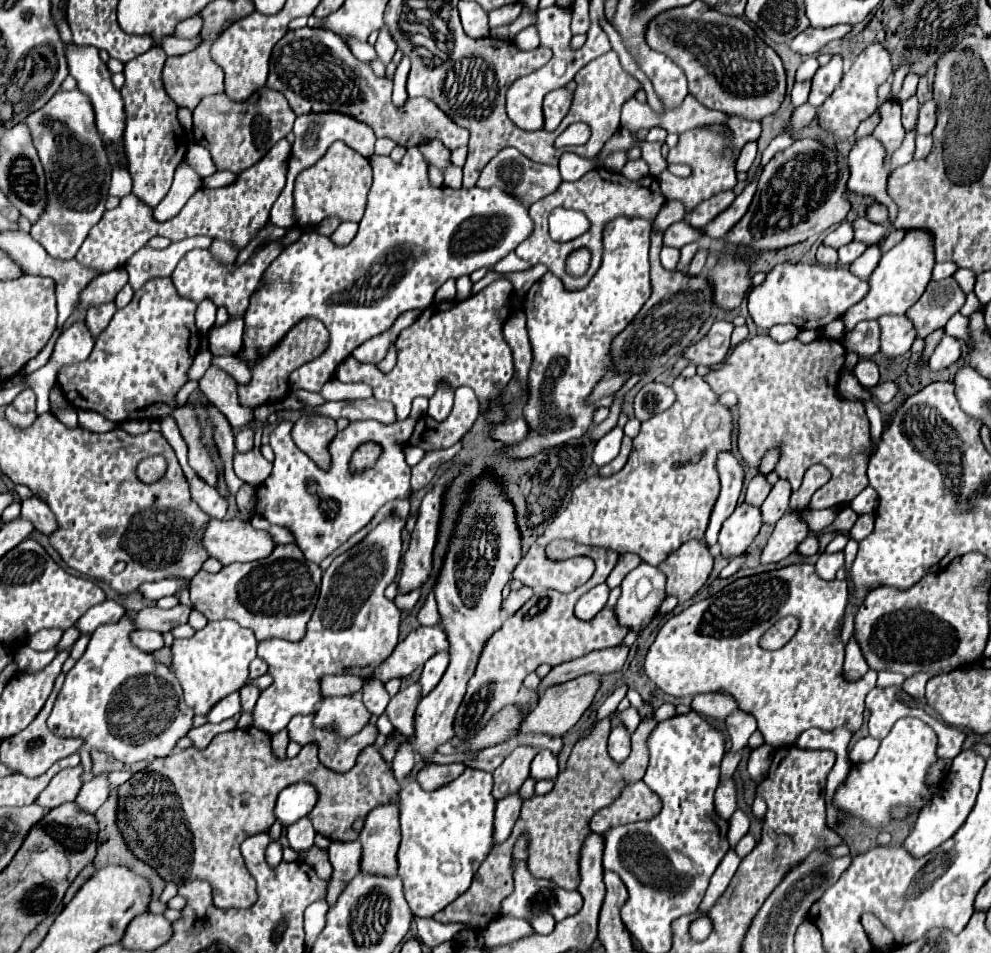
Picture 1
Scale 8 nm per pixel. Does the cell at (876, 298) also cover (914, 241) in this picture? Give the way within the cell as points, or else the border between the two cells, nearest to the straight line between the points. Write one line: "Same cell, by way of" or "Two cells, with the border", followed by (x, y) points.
Same cell, by way of (904, 273)

